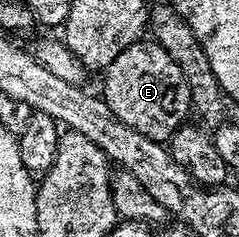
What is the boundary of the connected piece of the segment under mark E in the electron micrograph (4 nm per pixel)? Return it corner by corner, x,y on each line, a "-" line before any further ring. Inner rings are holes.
142,41
123,49
109,67
104,68
105,92
103,98
111,113
131,125
143,137
151,137
157,143
168,144
169,139
191,115
191,93
187,77
169,54
152,41

